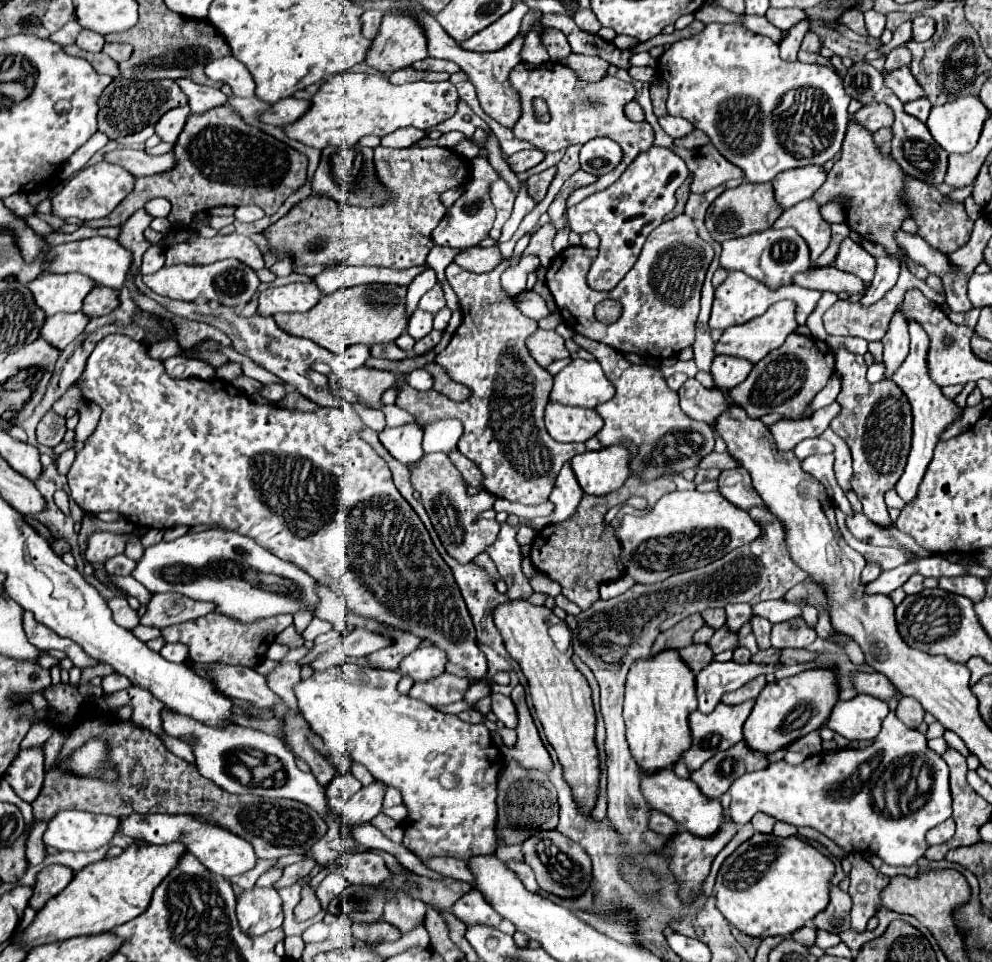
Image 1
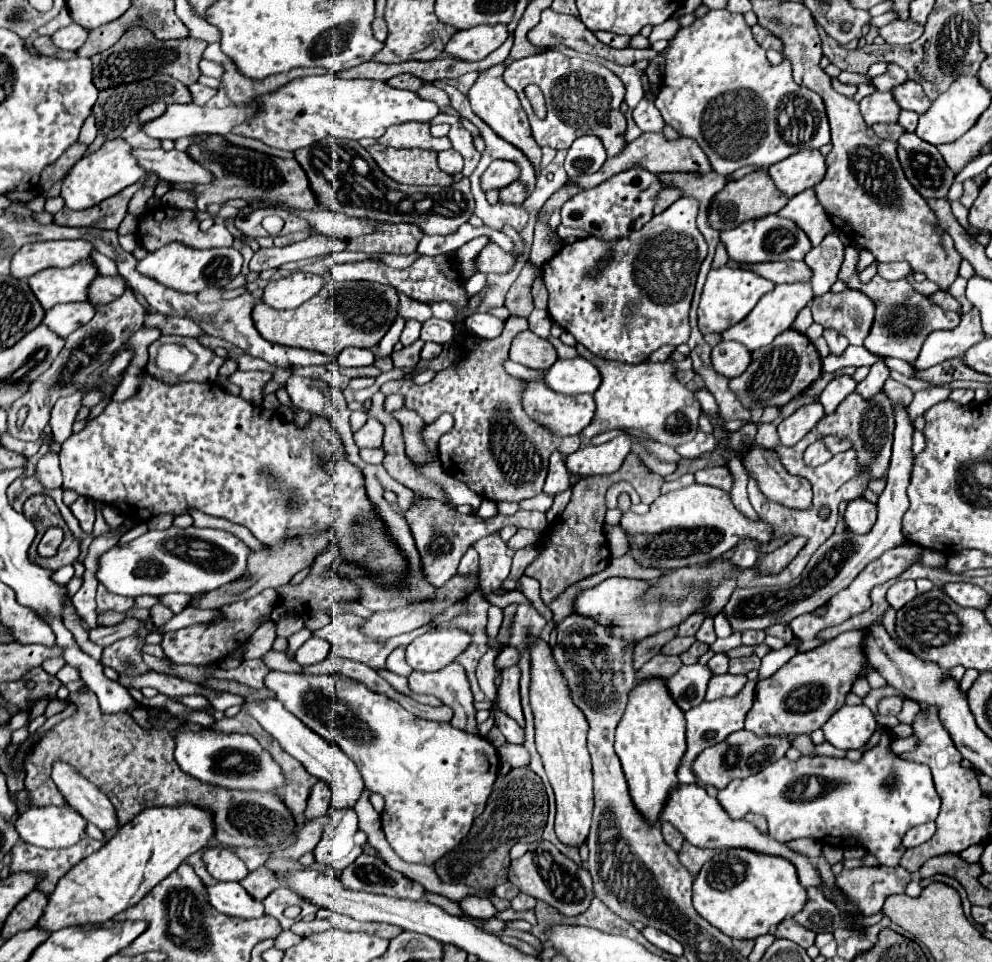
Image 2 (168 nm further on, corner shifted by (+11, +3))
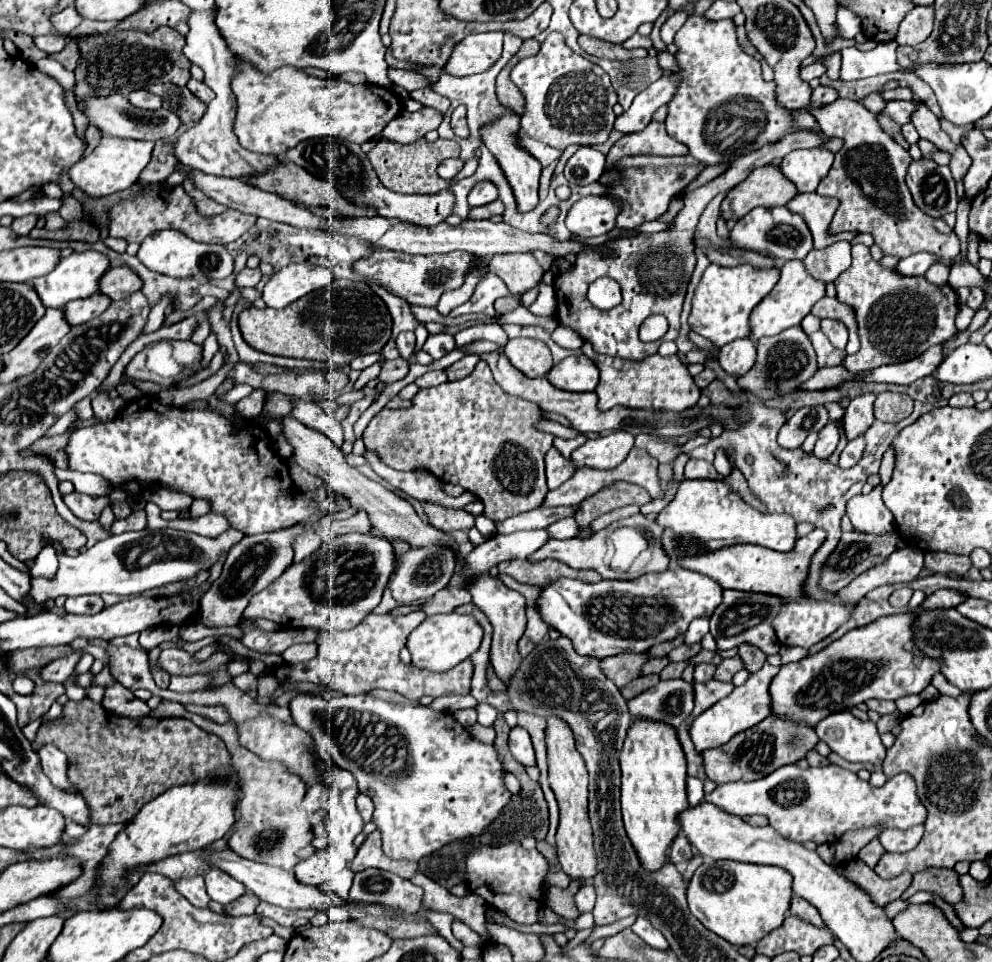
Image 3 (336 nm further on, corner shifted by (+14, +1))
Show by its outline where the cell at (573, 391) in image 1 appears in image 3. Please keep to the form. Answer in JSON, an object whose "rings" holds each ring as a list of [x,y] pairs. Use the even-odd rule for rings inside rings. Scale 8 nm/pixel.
{"rings":[[[584,354],[568,356],[556,364],[546,378],[560,390],[592,392],[598,386],[598,368]]]}

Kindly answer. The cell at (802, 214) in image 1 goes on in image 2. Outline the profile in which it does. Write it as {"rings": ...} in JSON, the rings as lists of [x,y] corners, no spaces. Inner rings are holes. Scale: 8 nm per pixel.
{"rings":[[[805,190],[805,192],[793,196],[785,204],[785,208],[781,208],[777,212],[777,216],[789,218],[795,224],[799,224],[799,228],[807,234],[807,238],[811,240],[813,246],[819,246],[821,240],[825,238],[825,234],[835,230],[827,212],[823,210],[819,200],[815,198],[813,190]]]}

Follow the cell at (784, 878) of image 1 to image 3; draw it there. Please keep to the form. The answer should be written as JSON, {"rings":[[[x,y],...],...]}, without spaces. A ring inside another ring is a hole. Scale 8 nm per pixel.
{"rings":[[[706,860],[694,872],[686,894],[690,912],[710,932],[734,946],[754,946],[760,938],[764,938],[764,934],[782,926],[792,898],[792,876],[774,866],[744,864],[734,860]]]}

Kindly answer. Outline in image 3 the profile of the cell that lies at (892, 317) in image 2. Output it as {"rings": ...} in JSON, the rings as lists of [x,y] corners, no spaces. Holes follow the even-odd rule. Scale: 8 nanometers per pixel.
{"rings":[[[864,244],[852,246],[852,264],[834,280],[834,284],[838,290],[836,298],[852,306],[856,314],[858,338],[862,342],[860,350],[844,360],[844,366],[850,372],[912,360],[930,346],[950,340],[956,332],[954,318],[958,314],[958,298],[950,284],[936,286],[924,276],[896,274],[896,268],[884,268],[880,262],[872,260],[870,248]]]}

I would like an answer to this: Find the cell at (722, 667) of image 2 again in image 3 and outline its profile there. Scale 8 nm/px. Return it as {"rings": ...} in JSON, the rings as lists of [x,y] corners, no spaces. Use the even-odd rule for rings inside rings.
{"rings":[[[698,664],[694,668],[694,682],[708,682],[708,680],[712,680],[714,670],[716,670],[716,666],[712,666],[712,664]]]}

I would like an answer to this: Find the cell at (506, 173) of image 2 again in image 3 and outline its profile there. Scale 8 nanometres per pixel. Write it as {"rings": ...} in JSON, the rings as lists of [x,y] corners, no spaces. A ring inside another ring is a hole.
{"rings":[[[480,182],[472,188],[472,192],[468,194],[468,204],[470,208],[476,208],[476,206],[484,206],[484,204],[490,204],[498,198],[498,190],[494,184],[490,182]]]}

